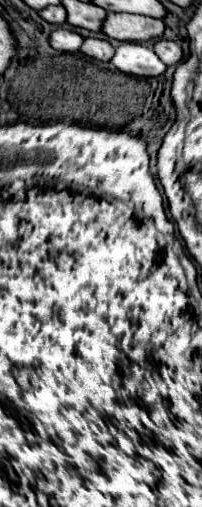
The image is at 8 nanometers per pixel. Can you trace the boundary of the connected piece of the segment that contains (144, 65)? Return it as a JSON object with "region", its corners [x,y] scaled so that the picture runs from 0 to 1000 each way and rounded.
{"region":[[[599,83],[569,95],[569,110],[550,114],[550,126],[619,142],[619,146],[658,146],[658,150],[787,150],[817,142],[817,126],[777,114],[777,107],[728,95],[698,91],[678,83]]]}

